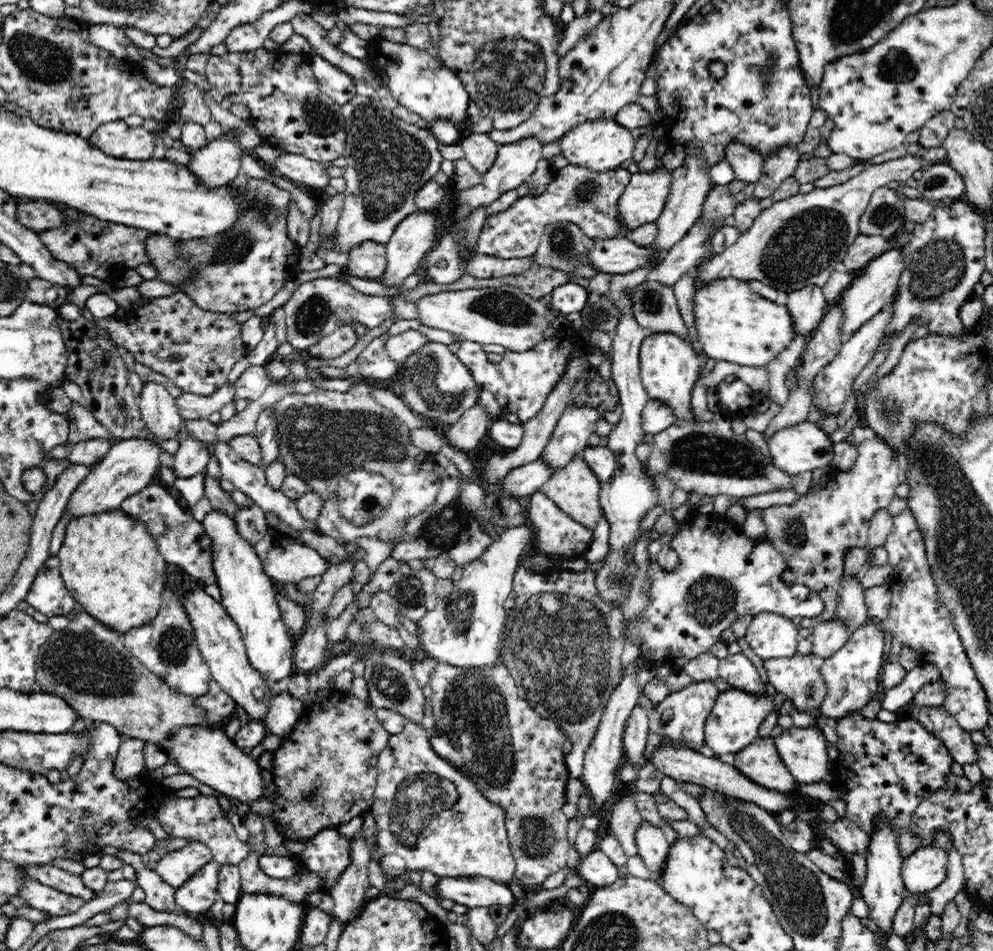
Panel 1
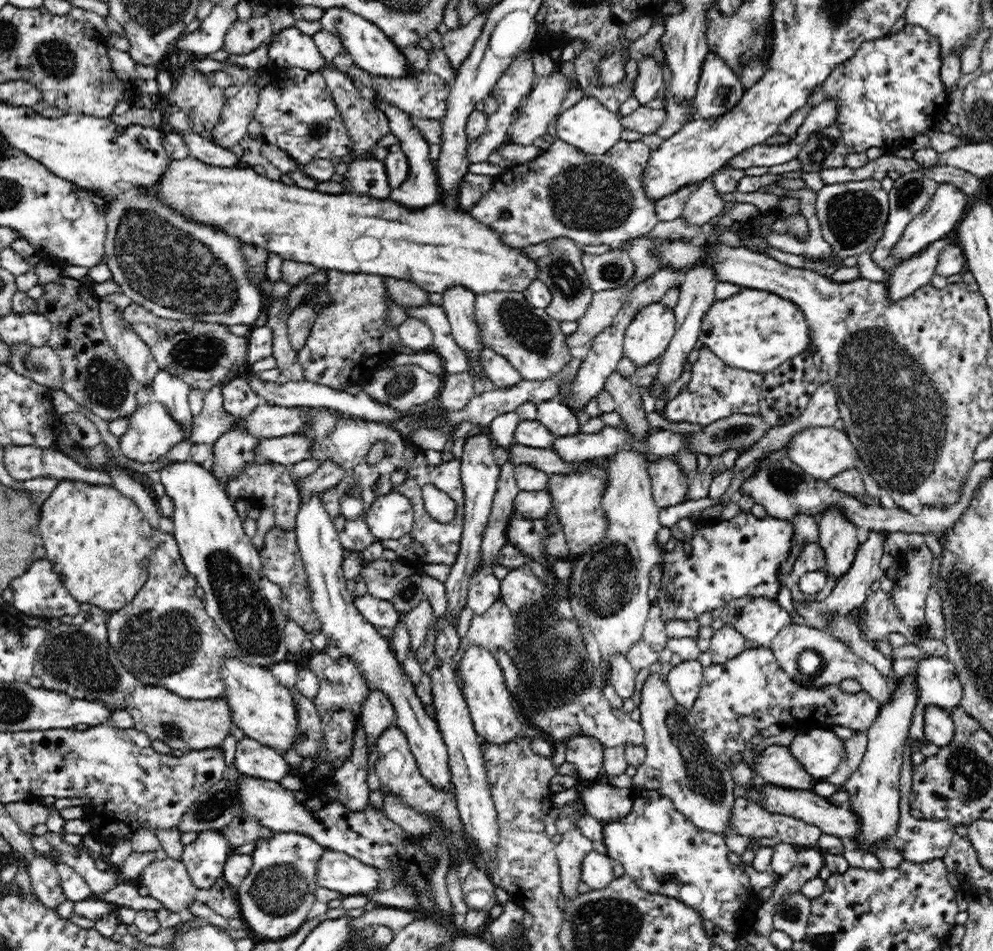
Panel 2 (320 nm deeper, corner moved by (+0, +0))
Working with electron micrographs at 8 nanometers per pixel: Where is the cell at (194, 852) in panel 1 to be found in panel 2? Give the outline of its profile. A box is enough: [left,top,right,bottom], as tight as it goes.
[138,857,197,919]

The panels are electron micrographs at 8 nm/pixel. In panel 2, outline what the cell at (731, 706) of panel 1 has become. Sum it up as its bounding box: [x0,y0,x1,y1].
[691,646,880,764]

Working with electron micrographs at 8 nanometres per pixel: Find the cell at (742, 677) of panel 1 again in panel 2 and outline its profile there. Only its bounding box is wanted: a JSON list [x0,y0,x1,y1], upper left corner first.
[707,625,746,664]

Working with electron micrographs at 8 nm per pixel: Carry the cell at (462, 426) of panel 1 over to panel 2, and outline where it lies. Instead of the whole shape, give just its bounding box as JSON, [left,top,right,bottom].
[438,371,475,410]

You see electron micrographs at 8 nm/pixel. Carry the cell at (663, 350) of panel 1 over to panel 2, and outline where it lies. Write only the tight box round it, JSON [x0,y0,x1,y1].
[623,303,676,367]

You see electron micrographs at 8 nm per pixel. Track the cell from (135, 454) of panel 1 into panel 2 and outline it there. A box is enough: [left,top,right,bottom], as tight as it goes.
[119,402,186,462]

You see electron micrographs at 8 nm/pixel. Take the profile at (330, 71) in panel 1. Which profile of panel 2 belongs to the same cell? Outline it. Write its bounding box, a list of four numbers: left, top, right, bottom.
[268,27,327,72]

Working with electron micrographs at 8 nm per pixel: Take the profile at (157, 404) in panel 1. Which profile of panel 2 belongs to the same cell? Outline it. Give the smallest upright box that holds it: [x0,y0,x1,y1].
[99,298,159,387]

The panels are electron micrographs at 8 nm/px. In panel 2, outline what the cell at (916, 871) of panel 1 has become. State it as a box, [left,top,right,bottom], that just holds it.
[890,758,955,863]

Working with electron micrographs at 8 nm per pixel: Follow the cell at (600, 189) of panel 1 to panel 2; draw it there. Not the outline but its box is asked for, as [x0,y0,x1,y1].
[468,138,661,249]

